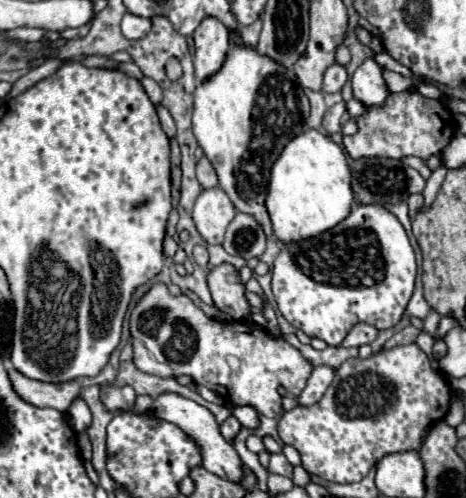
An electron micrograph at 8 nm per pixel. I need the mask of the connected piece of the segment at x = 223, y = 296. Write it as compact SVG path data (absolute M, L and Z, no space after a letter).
M220 264L208 272L208 288L216 308L230 314L234 320L244 320L250 314L246 288L232 264Z

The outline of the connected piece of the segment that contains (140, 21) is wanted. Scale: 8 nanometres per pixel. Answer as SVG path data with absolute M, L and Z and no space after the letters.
M130 12L124 14L122 18L122 34L128 40L138 40L142 36L146 36L146 32L150 30L150 18L142 18L142 16L134 16Z

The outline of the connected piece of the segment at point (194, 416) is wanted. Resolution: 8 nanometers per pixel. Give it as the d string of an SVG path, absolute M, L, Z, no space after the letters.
M162 394L162 396L158 396L154 400L152 412L154 412L154 416L158 416L162 420L168 420L168 422L180 426L188 436L192 436L196 440L196 444L202 448L202 458L204 458L202 466L208 472L212 472L212 474L216 474L220 478L232 480L232 482L242 480L242 476L244 476L244 464L242 464L238 452L234 450L234 446L228 440L222 438L220 426L214 420L214 414L208 408L204 408L204 406L200 406L200 404L196 404L196 402L188 400L188 398L182 398L178 394Z

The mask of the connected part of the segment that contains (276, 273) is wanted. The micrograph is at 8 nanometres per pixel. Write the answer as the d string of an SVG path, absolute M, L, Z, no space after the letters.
M358 204L352 208L350 216L332 230L310 240L282 246L272 266L272 292L282 316L294 328L304 330L312 338L322 338L328 346L340 346L356 322L372 324L378 330L396 326L412 296L414 278L414 250L400 220L384 206Z

